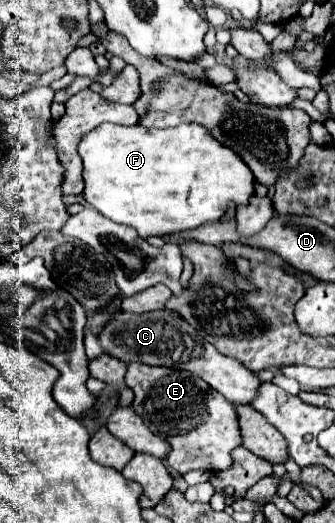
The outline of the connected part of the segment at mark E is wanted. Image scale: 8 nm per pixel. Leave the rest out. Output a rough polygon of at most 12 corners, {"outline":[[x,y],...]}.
{"outline":[[130,363],[132,409],[184,475],[232,467],[236,407],[198,375]]}

